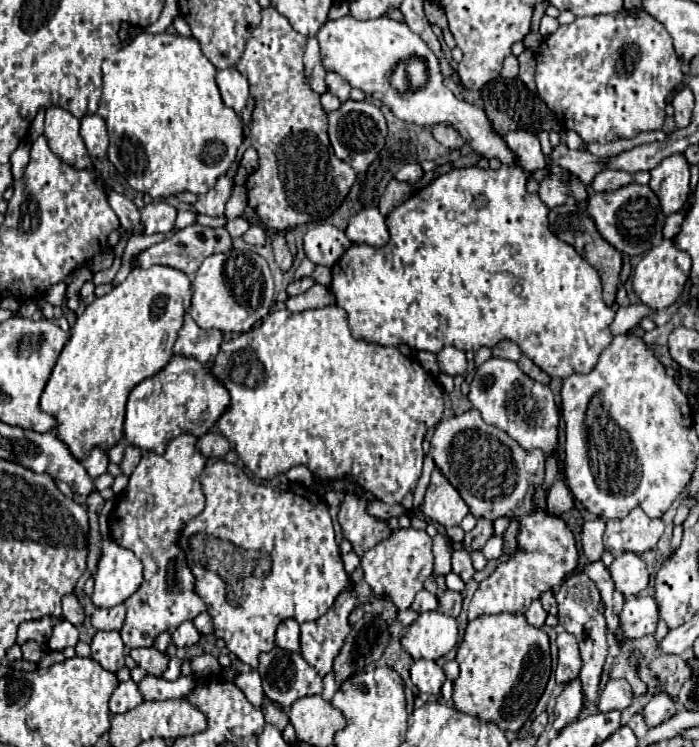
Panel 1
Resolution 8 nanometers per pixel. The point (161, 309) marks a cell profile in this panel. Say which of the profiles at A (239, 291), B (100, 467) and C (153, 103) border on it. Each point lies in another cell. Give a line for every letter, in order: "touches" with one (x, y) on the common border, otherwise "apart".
A: touches (190, 294)
B: touches (92, 450)
C: apart

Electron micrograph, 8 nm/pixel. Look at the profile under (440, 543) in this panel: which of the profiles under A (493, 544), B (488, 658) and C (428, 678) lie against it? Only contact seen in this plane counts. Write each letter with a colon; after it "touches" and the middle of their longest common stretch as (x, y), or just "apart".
A: apart
B: apart
C: apart

